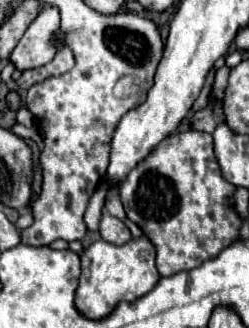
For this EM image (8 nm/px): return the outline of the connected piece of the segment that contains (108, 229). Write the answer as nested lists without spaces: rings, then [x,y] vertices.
[[[103,212],[103,216],[101,216],[99,232],[101,232],[101,238],[105,242],[111,242],[111,244],[125,244],[125,242],[129,242],[133,238],[129,228],[125,228],[125,224],[121,220],[117,220],[115,216],[111,216],[107,212]]]

